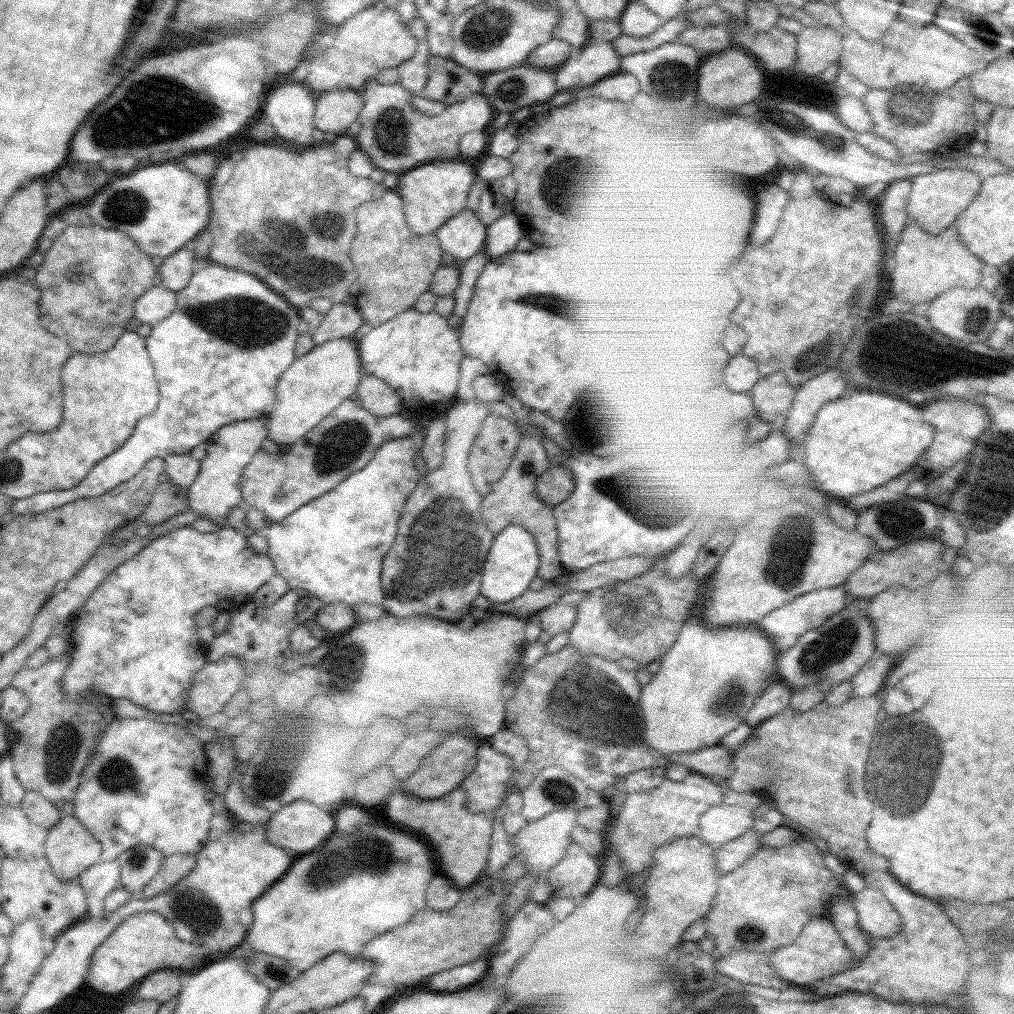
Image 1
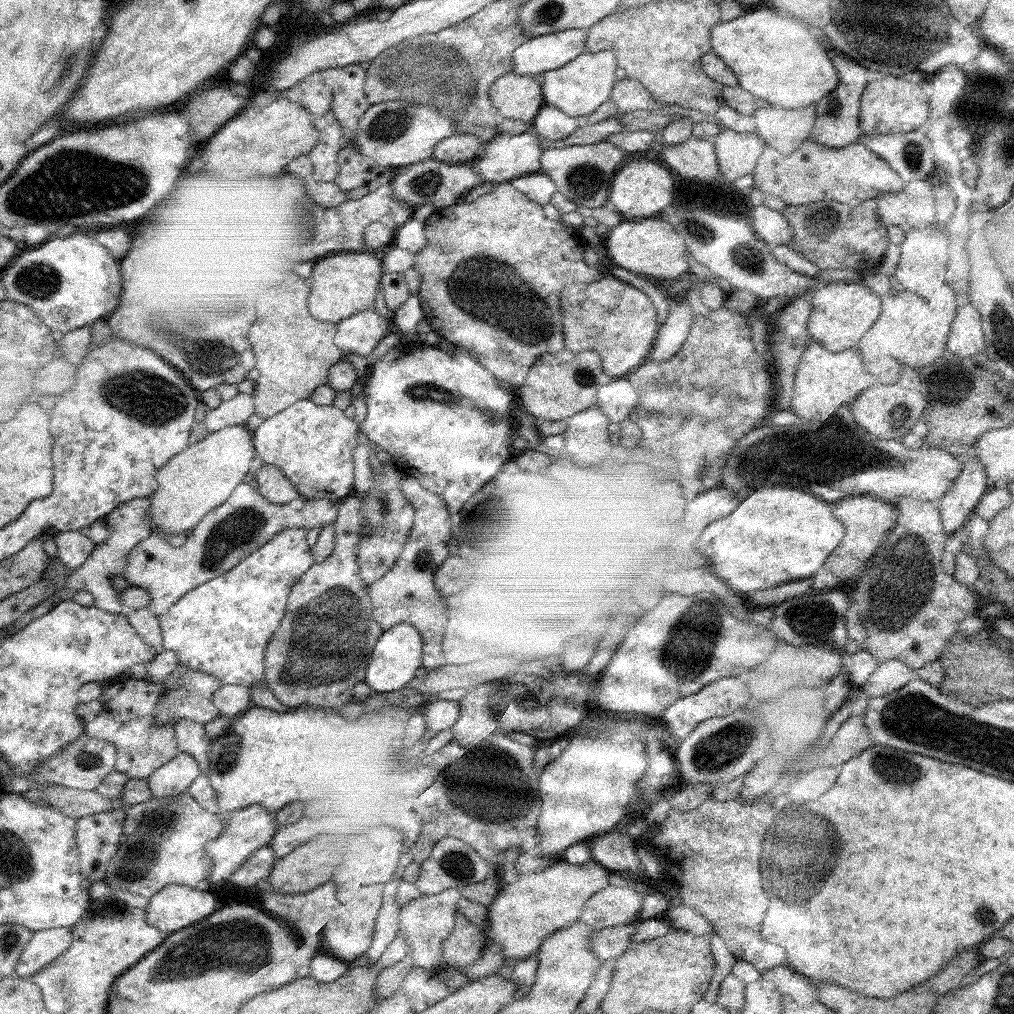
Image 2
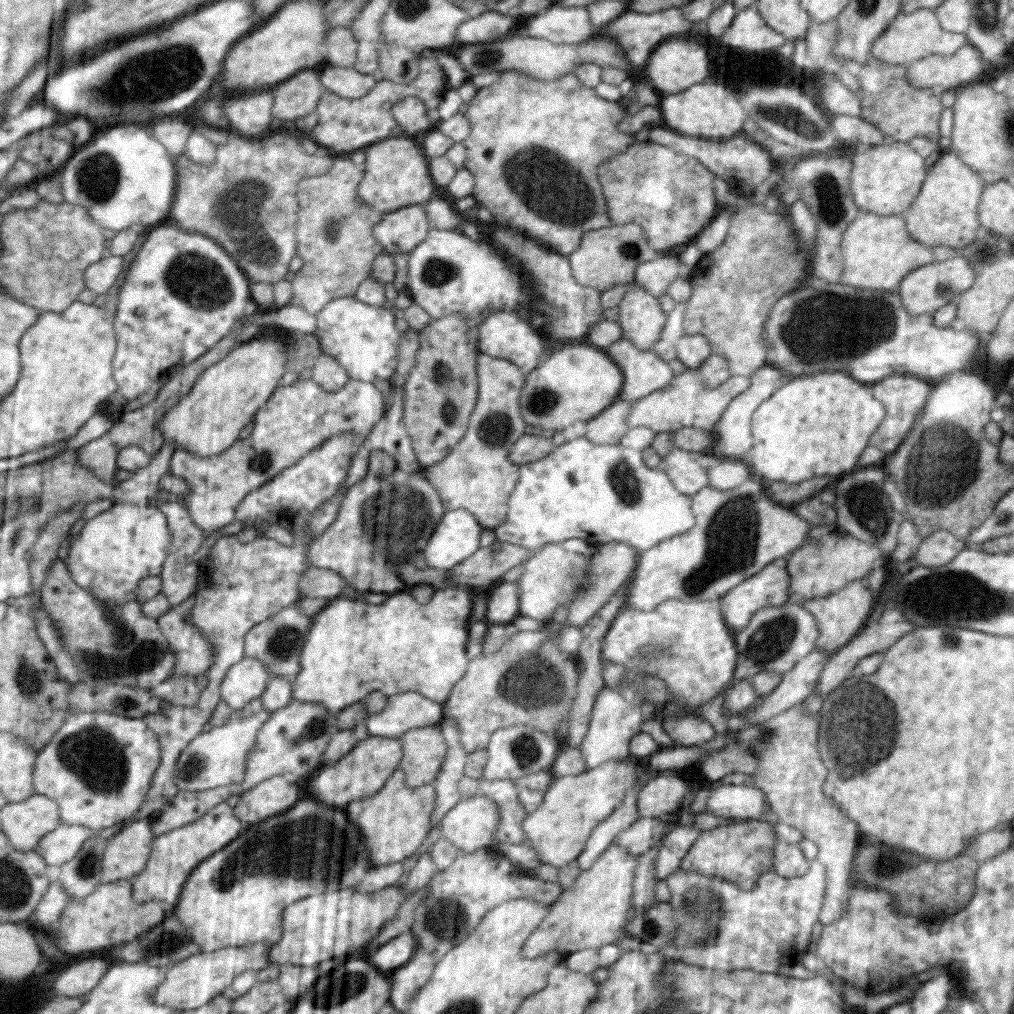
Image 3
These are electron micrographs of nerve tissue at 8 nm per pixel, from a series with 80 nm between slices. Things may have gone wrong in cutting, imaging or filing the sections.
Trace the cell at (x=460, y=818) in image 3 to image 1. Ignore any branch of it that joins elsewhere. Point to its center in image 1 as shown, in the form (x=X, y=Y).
(x=545, y=842)

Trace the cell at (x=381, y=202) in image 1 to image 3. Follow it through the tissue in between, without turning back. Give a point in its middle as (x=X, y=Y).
(x=337, y=242)

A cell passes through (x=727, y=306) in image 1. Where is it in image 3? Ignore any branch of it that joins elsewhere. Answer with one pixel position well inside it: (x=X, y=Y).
(x=657, y=276)

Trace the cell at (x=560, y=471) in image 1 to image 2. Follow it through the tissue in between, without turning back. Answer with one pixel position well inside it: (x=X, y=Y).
(x=453, y=577)

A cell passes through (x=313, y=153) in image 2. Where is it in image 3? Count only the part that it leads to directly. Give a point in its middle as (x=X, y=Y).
(x=367, y=27)

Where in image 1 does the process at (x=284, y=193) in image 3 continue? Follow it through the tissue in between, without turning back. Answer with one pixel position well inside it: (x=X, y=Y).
(x=274, y=190)

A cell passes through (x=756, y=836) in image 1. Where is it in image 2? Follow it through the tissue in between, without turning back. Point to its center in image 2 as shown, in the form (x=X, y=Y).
(x=612, y=943)

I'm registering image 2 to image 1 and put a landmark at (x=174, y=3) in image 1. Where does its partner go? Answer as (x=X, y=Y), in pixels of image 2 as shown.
(x=93, y=77)

